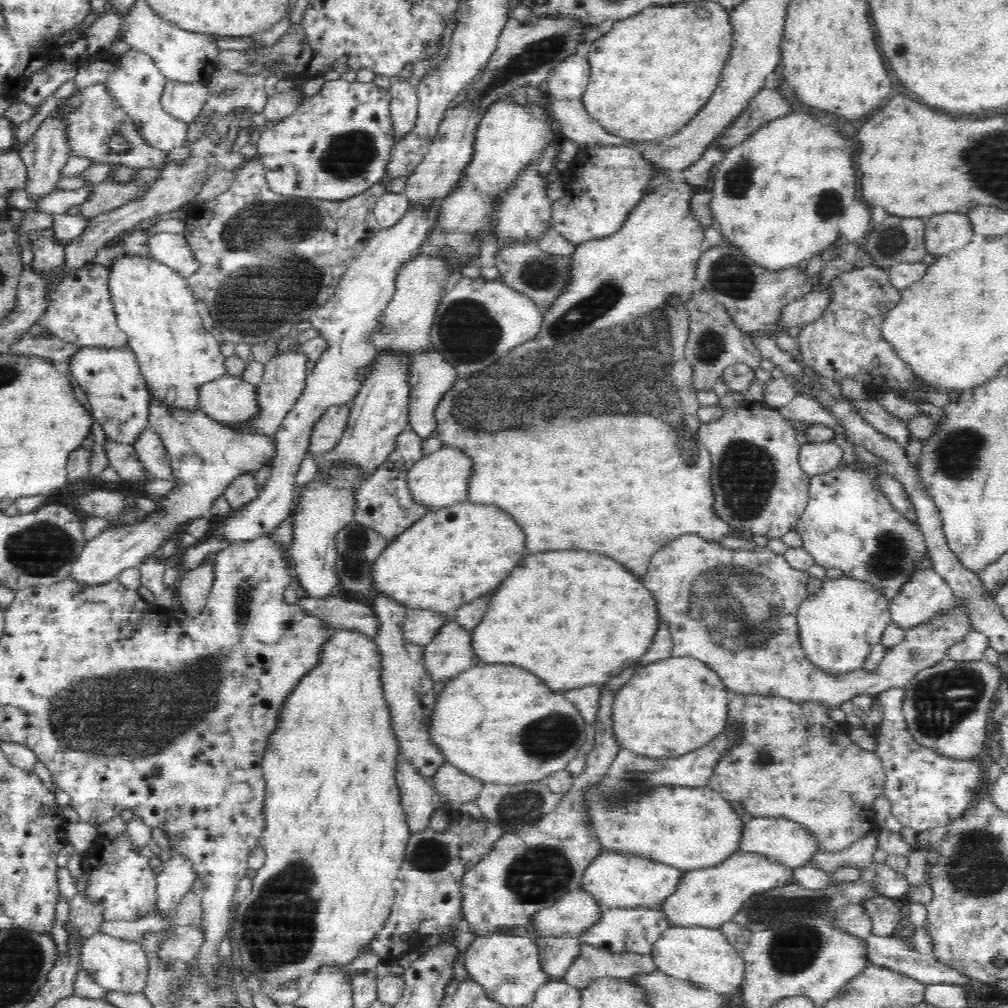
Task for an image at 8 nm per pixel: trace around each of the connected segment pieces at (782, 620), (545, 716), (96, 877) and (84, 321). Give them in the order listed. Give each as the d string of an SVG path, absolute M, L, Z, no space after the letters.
M698 535L679 536L672 540L670 544L663 546L663 548L654 555L654 558L650 559L648 570L640 576L640 579L643 582L643 585L653 592L652 595L654 595L657 602L659 620L663 622L670 631L672 639L671 656L687 656L705 662L708 667L716 672L724 681L728 690L745 695L756 694L760 696L772 696L785 698L794 702L816 701L834 707L846 702L846 700L850 700L856 695L861 695L862 693L873 695L880 694L890 687L905 687L920 670L926 670L928 667L934 666L938 662L944 660L946 651L951 646L962 642L964 636L968 636L974 629L972 621L970 620L970 609L966 609L968 608L968 603L964 603L964 601L960 601L960 599L955 598L954 596L953 605L949 609L938 611L937 613L930 615L923 623L918 623L916 626L905 629L903 639L894 646L886 649L886 655L882 658L880 664L878 664L876 670L868 671L863 667L860 667L859 669L847 673L828 673L828 671L824 671L824 669L808 660L808 657L806 657L806 653L802 648L802 643L800 642L799 626L797 625L797 610L800 602L808 596L806 584L808 584L808 580L810 580L810 575L808 575L807 571L792 568L783 556L776 554L776 552L773 552L769 547L758 545L757 547L752 548L752 550L734 550L734 548L724 548L720 543L708 541Z
M481 663L456 675L438 691L430 735L447 762L483 783L514 786L518 782L540 781L548 774L566 772L568 763L581 754L587 740L587 724L572 703L520 666Z
M127 833L112 838L97 835L94 848L82 861L85 885L81 888L81 894L91 904L99 906L103 922L132 922L150 915L157 909L157 875L152 869L155 861L142 856L140 848L130 840Z
M90 263L46 286L47 305L37 324L52 337L79 347L126 347L127 336L118 326L115 304L110 294L110 268Z

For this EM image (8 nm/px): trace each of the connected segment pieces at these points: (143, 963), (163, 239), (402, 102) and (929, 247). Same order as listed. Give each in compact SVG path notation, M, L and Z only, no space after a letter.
M102 931L95 932L82 944L79 950L79 966L96 984L110 992L140 993L146 984L148 963L142 944L120 940Z
M159 233L148 239L150 256L162 265L170 267L178 277L188 278L202 268L190 247L186 245L182 233Z
M395 79L391 82L391 101L389 120L391 120L391 137L396 145L404 140L416 126L418 114L417 89L408 80Z
M940 213L920 219L924 225L924 249L935 257L948 256L975 237L965 214Z

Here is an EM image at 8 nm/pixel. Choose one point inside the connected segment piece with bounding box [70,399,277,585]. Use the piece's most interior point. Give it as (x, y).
(205, 457)

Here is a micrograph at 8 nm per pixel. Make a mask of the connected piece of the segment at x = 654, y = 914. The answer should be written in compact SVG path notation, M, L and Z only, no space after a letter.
M660 907L644 909L604 909L602 918L594 926L579 932L583 943L594 948L607 950L612 954L636 953L651 954L652 945L658 937L670 928L670 921L666 919L666 913Z

